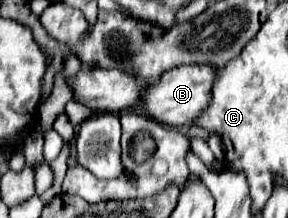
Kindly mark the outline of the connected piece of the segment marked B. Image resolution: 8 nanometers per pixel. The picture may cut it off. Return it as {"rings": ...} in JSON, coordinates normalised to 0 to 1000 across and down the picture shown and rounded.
{"rings":[[[618,303],[618,312],[569,330],[556,367],[507,394],[507,431],[493,431],[500,523],[583,578],[660,569],[722,486],[743,349],[750,349],[750,321],[729,303]]]}

